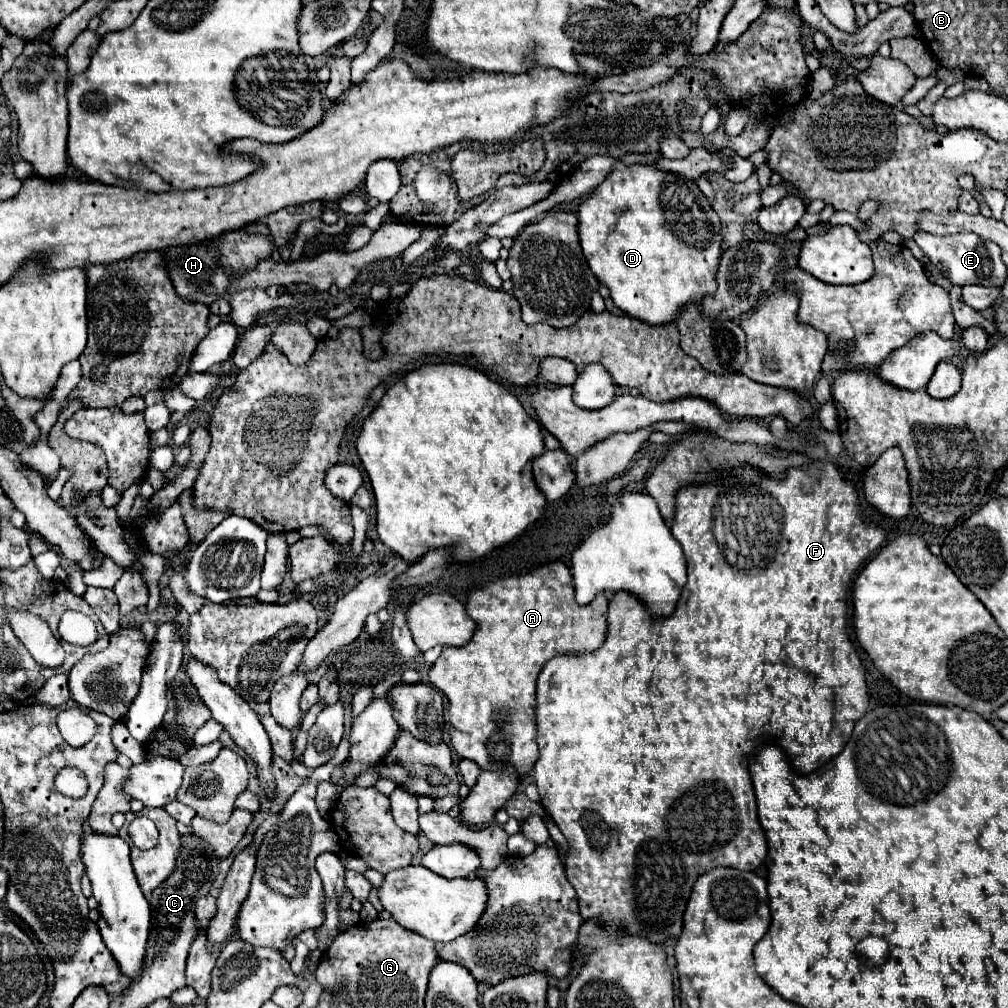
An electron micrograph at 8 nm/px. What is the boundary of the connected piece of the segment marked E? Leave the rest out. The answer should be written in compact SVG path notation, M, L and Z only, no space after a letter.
M917 230L913 240L931 260L931 264L939 266L947 274L947 278L957 286L965 286L965 284L1003 286L1007 280L1007 266L1001 260L1001 248L993 242L981 240L973 232L961 232L961 234L953 234L953 236L933 236L929 232Z

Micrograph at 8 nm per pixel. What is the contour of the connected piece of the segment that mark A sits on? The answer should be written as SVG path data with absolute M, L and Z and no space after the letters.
M553 562L525 576L497 580L491 586L471 592L467 614L477 622L471 642L461 648L443 648L441 656L429 670L429 682L449 700L451 748L461 758L473 760L481 770L503 770L511 766L519 780L523 780L539 758L535 742L537 728L533 722L537 674L553 656L585 654L601 646L607 630L607 598L605 594L599 594L593 604L579 606L575 602L573 582L569 580L569 568Z

